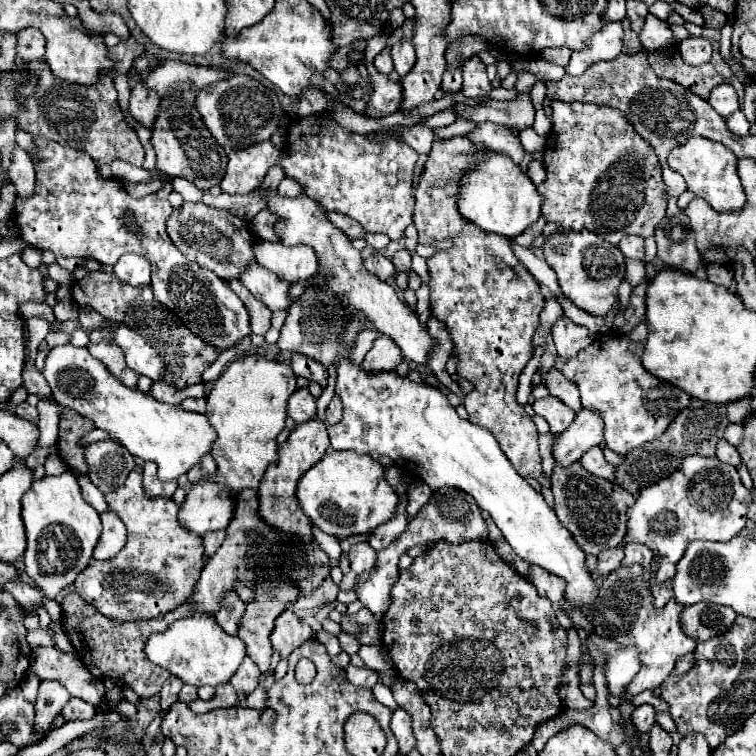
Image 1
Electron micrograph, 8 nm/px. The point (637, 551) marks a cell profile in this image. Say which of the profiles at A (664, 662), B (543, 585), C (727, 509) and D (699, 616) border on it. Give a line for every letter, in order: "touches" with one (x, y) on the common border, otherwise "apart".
A: touches (642, 572)
B: apart
C: touches (643, 545)
D: apart

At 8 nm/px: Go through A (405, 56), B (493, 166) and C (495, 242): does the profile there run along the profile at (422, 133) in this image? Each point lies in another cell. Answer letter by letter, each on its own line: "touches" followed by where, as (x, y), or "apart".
A: apart
B: apart
C: touches (430, 147)

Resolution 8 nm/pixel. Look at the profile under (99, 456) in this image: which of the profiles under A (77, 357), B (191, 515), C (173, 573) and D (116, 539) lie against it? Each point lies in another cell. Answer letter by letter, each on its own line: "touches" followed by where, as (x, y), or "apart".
A: touches (123, 446)
B: apart
C: touches (123, 484)
D: apart

